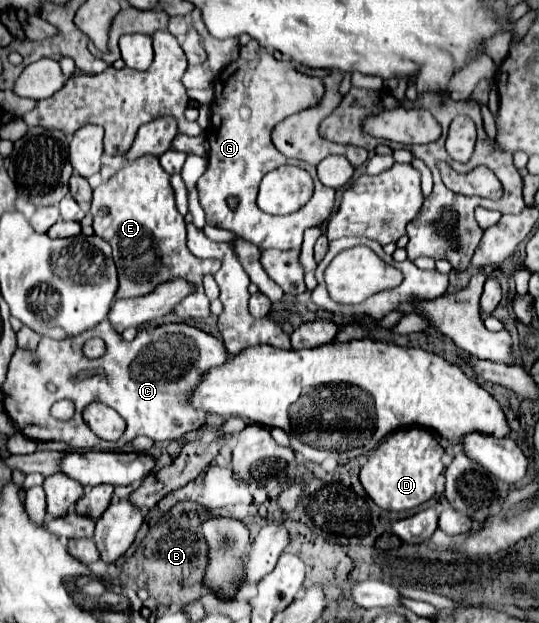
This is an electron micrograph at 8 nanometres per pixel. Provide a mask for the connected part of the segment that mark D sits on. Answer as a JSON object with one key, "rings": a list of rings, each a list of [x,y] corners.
{"rings":[[[409,426],[393,432],[371,452],[369,460],[361,468],[359,480],[365,492],[385,510],[411,510],[435,496],[437,478],[443,472],[443,448],[435,436],[421,426]]]}

